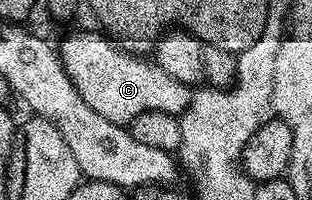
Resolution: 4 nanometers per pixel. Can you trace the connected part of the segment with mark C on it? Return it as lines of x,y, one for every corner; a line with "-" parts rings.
79,31
76,35
67,35
63,39
63,44
58,44
59,60
63,63
65,73
71,79
71,84
85,97
85,101
101,117
109,117
109,121
130,125
135,118
150,110
161,110
176,116
182,115
184,109
189,105
193,91
186,87
177,77
169,77
165,69
161,69
154,61
147,63
143,59
138,59
135,55
126,55
123,51
118,51
110,38
102,39
99,35
94,35
91,31

